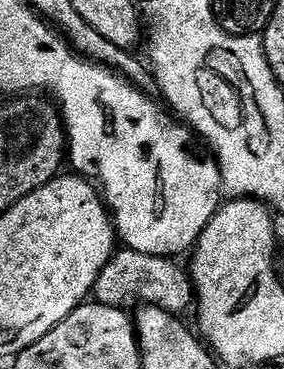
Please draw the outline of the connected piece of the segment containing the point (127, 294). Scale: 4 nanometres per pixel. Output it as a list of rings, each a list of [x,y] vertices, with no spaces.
[[[129,249],[115,250],[96,281],[93,298],[109,307],[125,308],[126,303],[135,302],[134,304],[163,307],[168,313],[185,316],[185,311],[195,306],[196,292],[189,274],[183,268],[181,271],[174,263],[177,262],[173,258],[164,255],[136,253]]]

